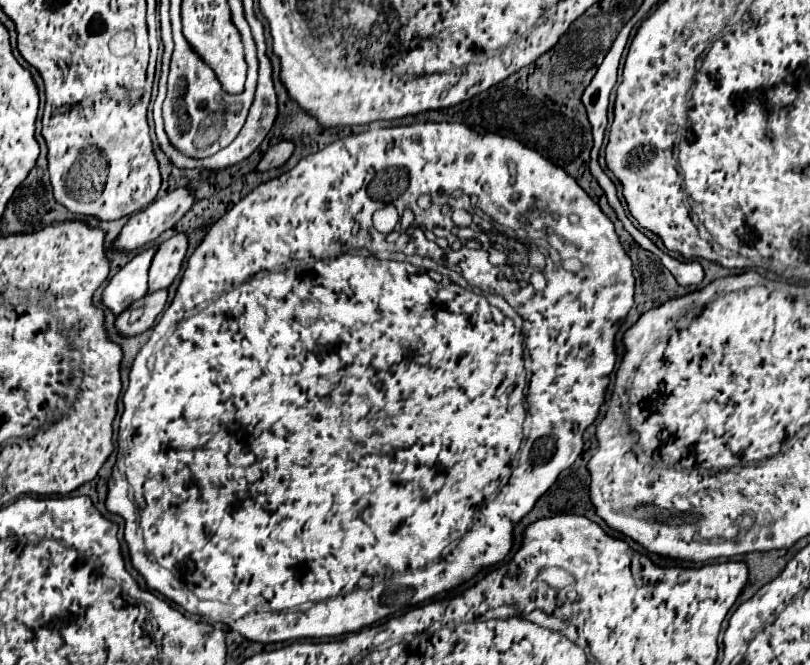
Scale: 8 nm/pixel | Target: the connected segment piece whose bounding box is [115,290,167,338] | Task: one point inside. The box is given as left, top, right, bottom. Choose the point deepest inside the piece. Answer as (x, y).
(140, 317)

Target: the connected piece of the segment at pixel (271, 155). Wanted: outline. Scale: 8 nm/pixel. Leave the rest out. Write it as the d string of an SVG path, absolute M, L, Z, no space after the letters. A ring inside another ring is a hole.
M279 142L275 146L269 146L269 150L263 154L261 162L257 164L257 172L267 172L269 168L283 166L289 160L291 154L293 154L293 144L291 142Z

